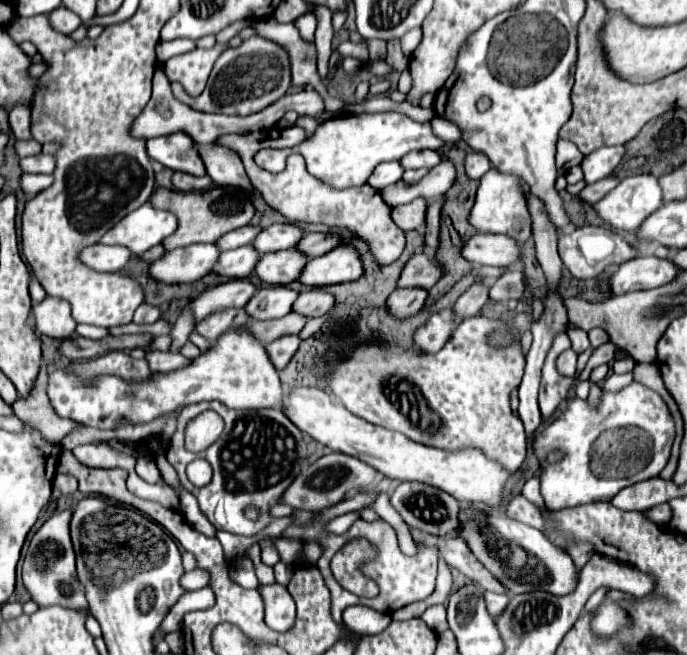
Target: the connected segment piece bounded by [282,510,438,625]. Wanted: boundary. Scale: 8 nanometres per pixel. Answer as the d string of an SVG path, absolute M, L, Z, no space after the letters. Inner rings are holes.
M295 511L294 521L282 535L286 538L294 538L300 541L306 541L306 539L312 539L312 541L320 541L324 545L324 553L318 561L318 569L326 581L326 587L330 589L332 593L332 617L334 621L340 625L340 617L342 617L342 611L346 605L366 605L366 607L372 607L374 611L382 611L382 613L392 613L400 607L406 607L410 603L416 603L416 601L422 601L426 599L432 591L434 591L434 581L436 581L436 563L438 563L438 549L436 547L428 547L428 545L422 545L418 543L418 553L414 557L408 557L400 551L398 547L398 537L396 537L396 531L386 523L386 521L354 521L354 525L344 533L344 535L322 535L322 523L313 523L309 527L304 526L307 523L312 522L314 518L314 512L310 511ZM352 539L368 539L368 543L376 549L376 557L372 561L366 561L363 564L362 570L364 574L367 574L370 578L375 580L380 587L380 595L374 597L374 599L362 599L358 595L352 595L348 593L346 589L342 589L338 585L338 581L332 577L330 573L330 559L332 555L342 549L348 541Z

